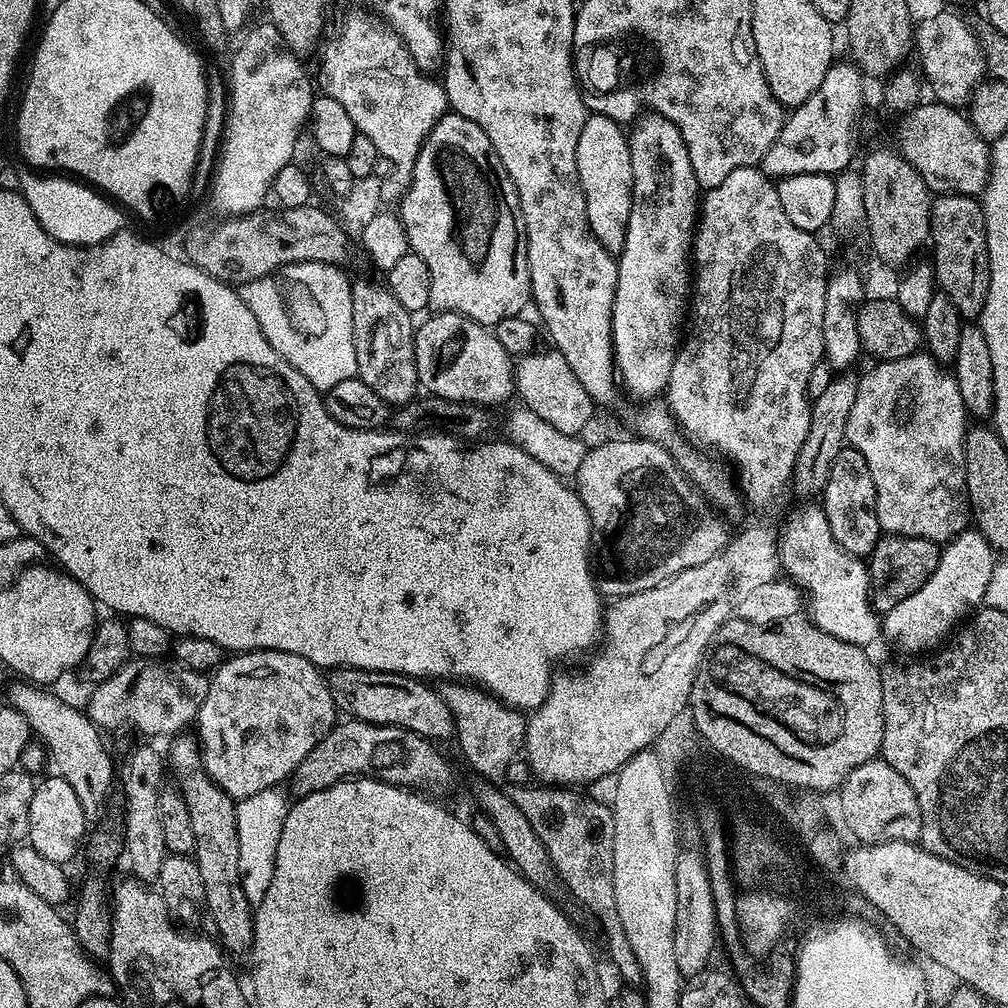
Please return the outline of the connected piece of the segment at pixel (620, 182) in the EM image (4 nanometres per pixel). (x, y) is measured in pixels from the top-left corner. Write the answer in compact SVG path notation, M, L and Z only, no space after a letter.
M589 115L578 138L578 178L586 198L586 218L600 245L613 254L624 249L632 205L632 163L625 129L605 116Z

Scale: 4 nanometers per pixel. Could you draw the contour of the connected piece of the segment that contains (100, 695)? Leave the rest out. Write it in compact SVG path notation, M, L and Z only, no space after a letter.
M132 658L110 678L106 678L101 684L95 685L91 689L92 697L88 700L88 708L86 707L86 714L92 719L92 723L101 730L124 727L137 728L138 731L145 732L148 736L168 736L167 738L172 738L183 733L187 729L184 727L187 724L189 727L195 721L196 715L200 713L200 707L208 693L209 677L202 672L181 668L175 662L164 663L168 662L163 659Z

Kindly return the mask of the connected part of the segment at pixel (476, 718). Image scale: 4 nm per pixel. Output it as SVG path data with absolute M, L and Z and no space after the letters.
M452 682L445 685L442 695L450 706L455 722L454 733L465 758L479 773L478 776L489 783L501 783L512 760L519 754L527 728L525 717L517 710L501 703L479 687Z

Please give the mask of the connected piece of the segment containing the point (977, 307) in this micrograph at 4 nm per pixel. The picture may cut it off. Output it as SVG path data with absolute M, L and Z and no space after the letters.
M937 195L930 214L931 248L930 263L936 272L937 289L954 304L961 317L979 317L990 290L990 262L981 201L971 196Z

